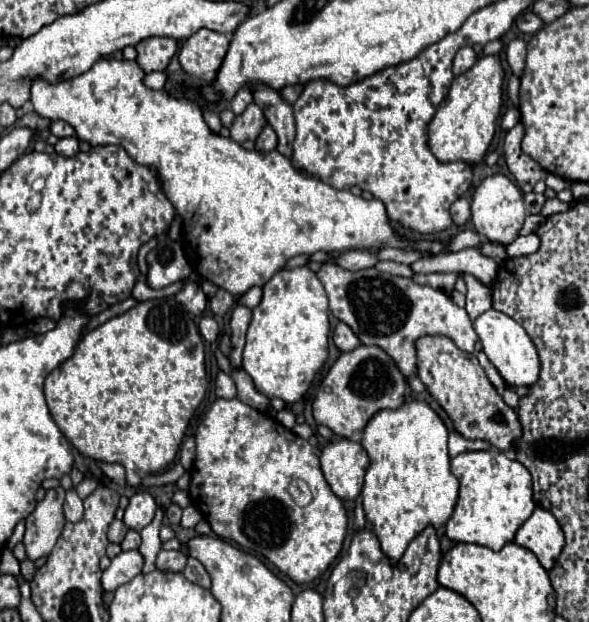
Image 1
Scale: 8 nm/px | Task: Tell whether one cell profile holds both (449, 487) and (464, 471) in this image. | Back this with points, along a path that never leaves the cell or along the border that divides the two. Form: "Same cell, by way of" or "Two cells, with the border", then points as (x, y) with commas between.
Two cells, with the border (442, 529), (453, 514), (460, 489), (459, 480), (451, 473), (451, 458)

